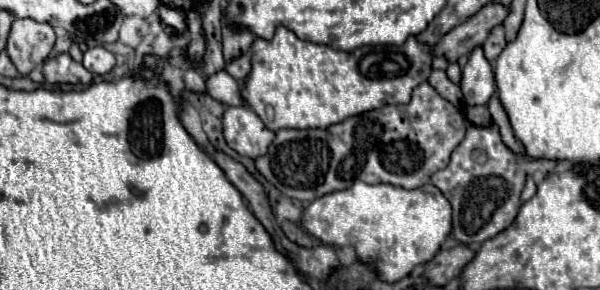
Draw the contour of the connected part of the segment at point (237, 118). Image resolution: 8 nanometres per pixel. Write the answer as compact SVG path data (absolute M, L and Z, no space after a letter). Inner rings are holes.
M227 107L223 113L223 135L227 145L239 155L251 159L265 155L267 147L275 139L275 133L269 131L263 121L249 107Z

